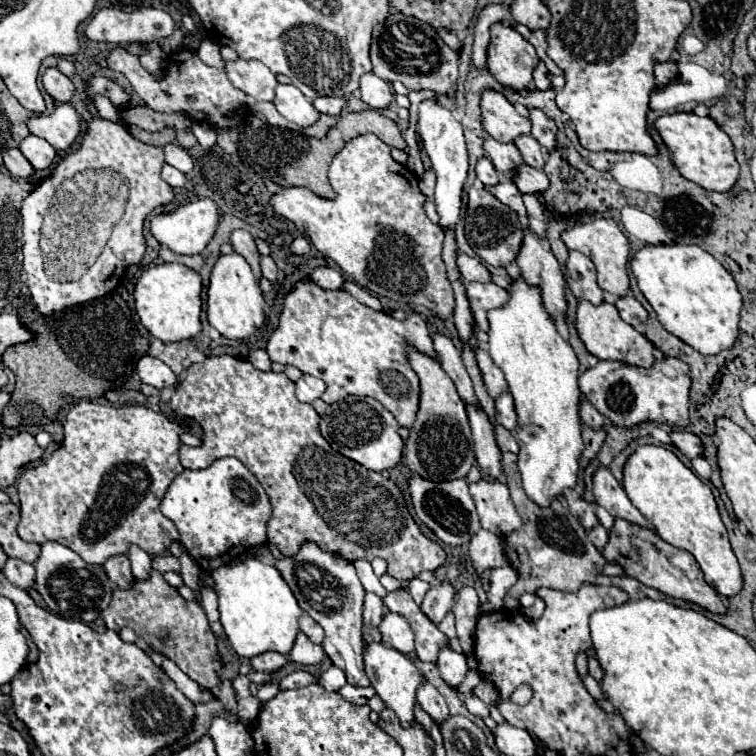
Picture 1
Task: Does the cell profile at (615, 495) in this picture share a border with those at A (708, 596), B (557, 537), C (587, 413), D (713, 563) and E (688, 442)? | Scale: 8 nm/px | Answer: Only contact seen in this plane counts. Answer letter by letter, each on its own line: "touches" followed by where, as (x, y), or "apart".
A: touches (631, 522)
B: apart
C: apart
D: touches (634, 506)
E: apart

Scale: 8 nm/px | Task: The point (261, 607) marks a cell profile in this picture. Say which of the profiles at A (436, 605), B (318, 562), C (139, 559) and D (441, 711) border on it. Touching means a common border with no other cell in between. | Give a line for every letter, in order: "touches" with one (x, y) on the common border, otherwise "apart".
A: apart
B: touches (288, 586)
C: apart
D: apart

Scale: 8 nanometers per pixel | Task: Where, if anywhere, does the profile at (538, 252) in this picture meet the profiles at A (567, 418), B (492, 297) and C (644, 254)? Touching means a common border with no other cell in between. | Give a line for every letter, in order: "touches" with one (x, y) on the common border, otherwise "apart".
A: touches (541, 295)
B: apart
C: apart

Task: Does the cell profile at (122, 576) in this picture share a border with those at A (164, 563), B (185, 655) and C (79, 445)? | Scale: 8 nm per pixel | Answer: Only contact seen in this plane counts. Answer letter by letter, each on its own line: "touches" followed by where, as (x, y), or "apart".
A: apart
B: touches (125, 587)
C: touches (112, 556)

